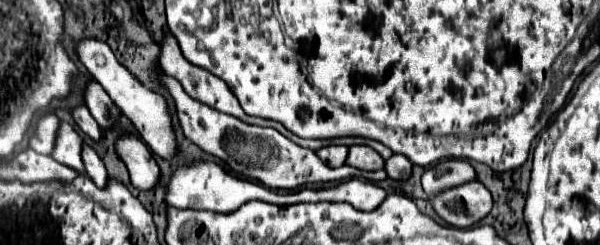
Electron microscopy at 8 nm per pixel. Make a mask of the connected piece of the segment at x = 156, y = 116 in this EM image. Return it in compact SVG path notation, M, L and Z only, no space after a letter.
M82 39L82 41L76 43L76 55L78 55L80 63L88 69L88 73L104 87L104 91L110 95L110 99L120 107L120 111L134 123L134 127L138 129L142 141L156 155L160 155L164 159L174 159L176 157L176 139L174 139L174 131L172 131L172 121L170 121L166 99L162 95L154 93L152 89L144 87L136 77L132 77L128 73L128 69L124 69L118 63L118 59L114 57L114 53L110 51L110 47L104 41Z

